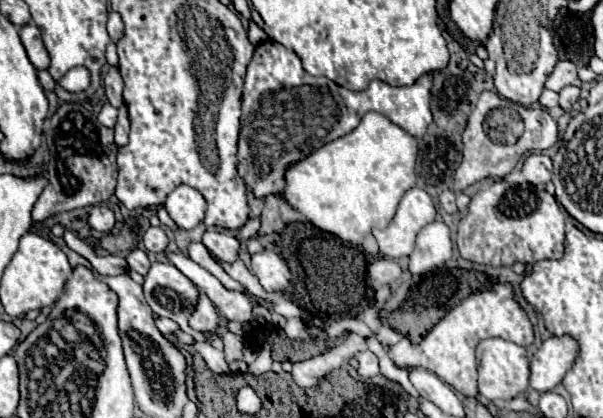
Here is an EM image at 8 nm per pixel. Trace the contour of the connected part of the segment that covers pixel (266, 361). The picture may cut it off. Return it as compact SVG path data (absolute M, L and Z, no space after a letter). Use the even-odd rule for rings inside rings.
M266 344L260 352L260 356L248 366L248 374L252 376L260 376L260 374L266 374L270 372L270 364L272 364L272 358L270 358L270 346Z

